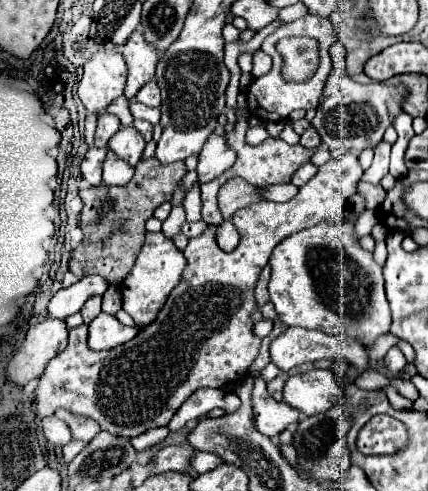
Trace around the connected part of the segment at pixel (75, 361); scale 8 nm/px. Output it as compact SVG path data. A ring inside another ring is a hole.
M345 152L339 158L331 158L319 172L299 188L297 196L289 202L255 202L247 208L241 208L233 214L233 224L241 234L241 242L233 252L223 252L215 242L215 228L211 226L203 236L191 238L185 248L187 266L181 276L181 282L169 294L159 318L139 330L139 334L113 350L95 352L87 346L87 324L81 324L69 330L67 348L57 354L45 368L45 374L35 390L37 398L37 420L51 416L57 408L67 408L73 414L83 414L99 422L101 430L107 430L115 436L135 438L151 428L167 426L171 416L179 410L179 406L199 388L223 388L225 384L233 384L247 376L249 366L253 364L261 340L253 336L253 320L251 312L255 310L255 284L261 270L267 266L271 250L287 236L315 226L317 222L339 222L345 214L347 200L357 192L357 184L363 176L363 168L359 166L357 156Z

